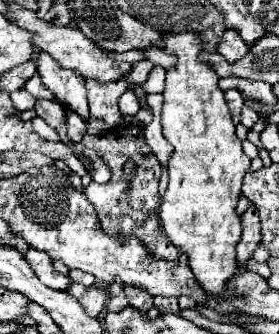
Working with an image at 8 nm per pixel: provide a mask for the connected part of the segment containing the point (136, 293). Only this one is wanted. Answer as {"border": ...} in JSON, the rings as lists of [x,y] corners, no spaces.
{"border":[[[124,288],[124,292],[126,292],[128,300],[130,300],[130,306],[134,310],[138,310],[138,312],[148,312],[154,306],[152,296],[148,292],[140,290],[140,288]]]}

